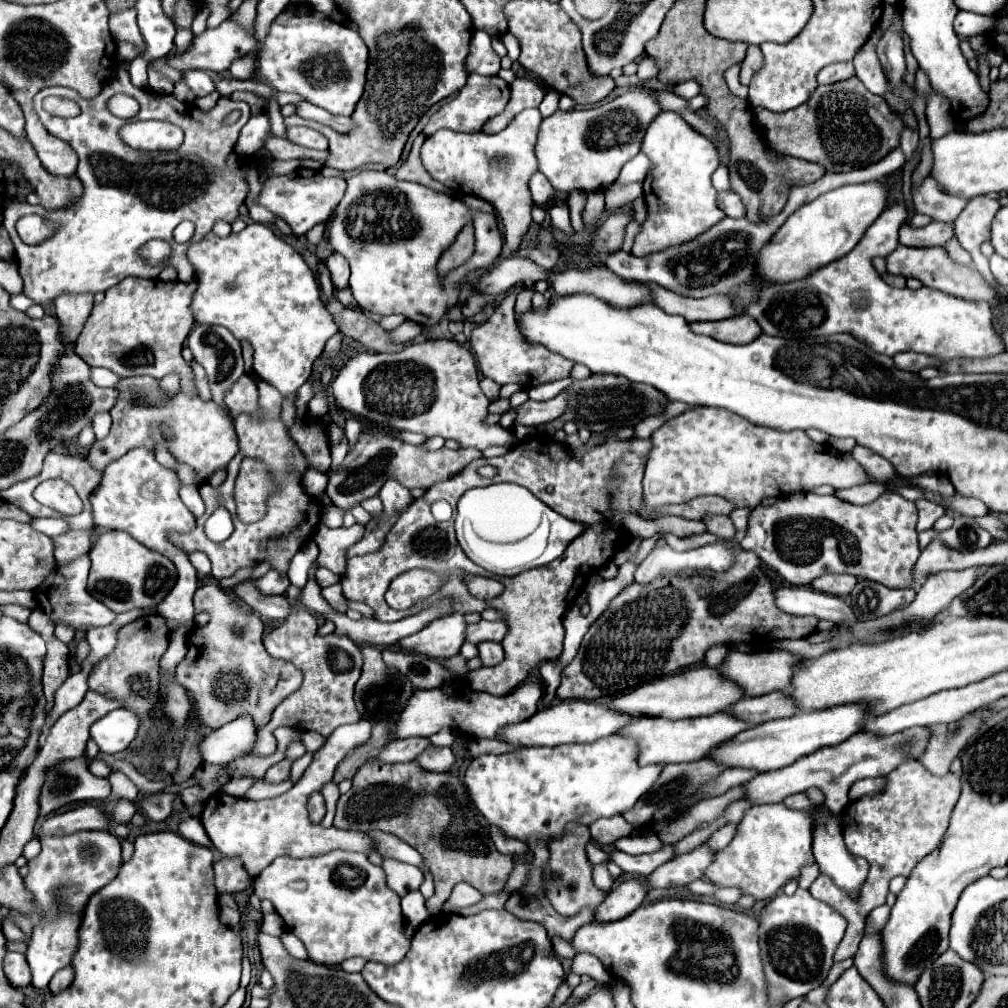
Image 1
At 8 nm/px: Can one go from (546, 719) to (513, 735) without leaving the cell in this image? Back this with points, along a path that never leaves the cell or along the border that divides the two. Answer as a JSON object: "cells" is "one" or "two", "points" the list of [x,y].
{"cells":"one","points":[[529,731]]}

